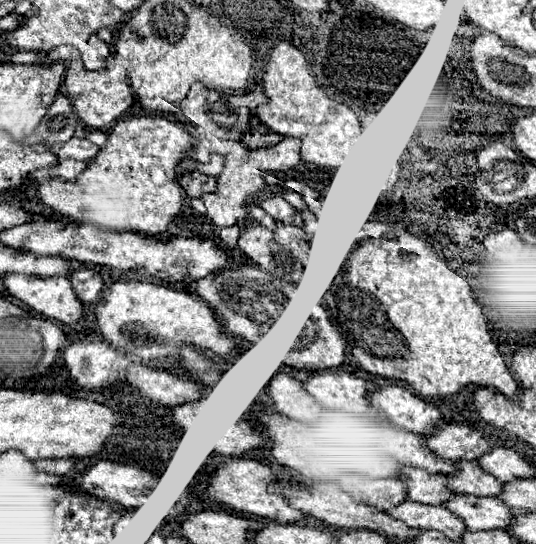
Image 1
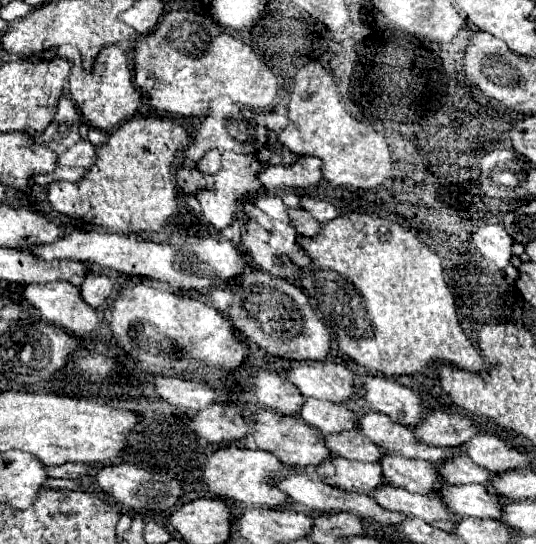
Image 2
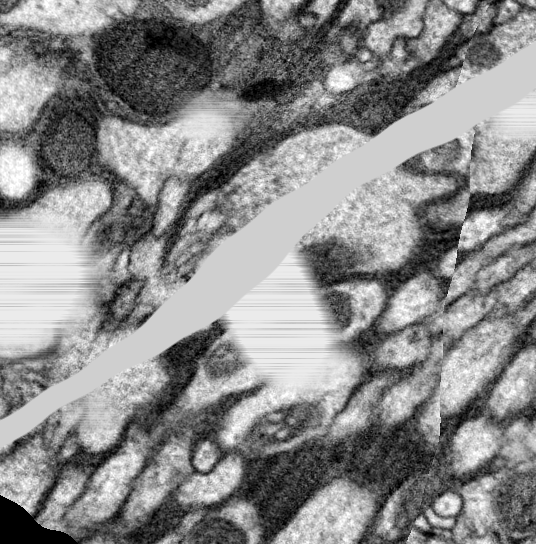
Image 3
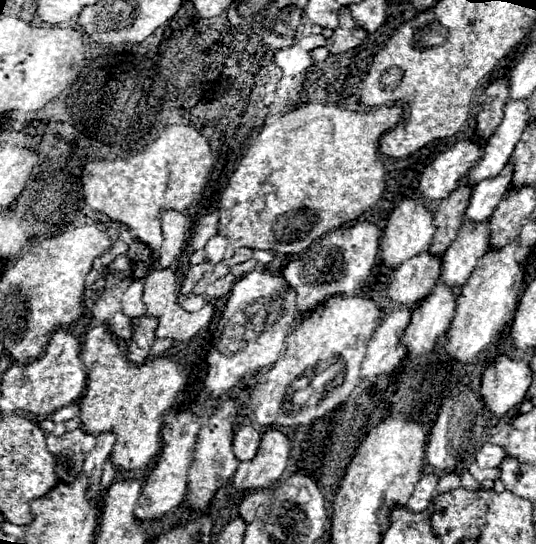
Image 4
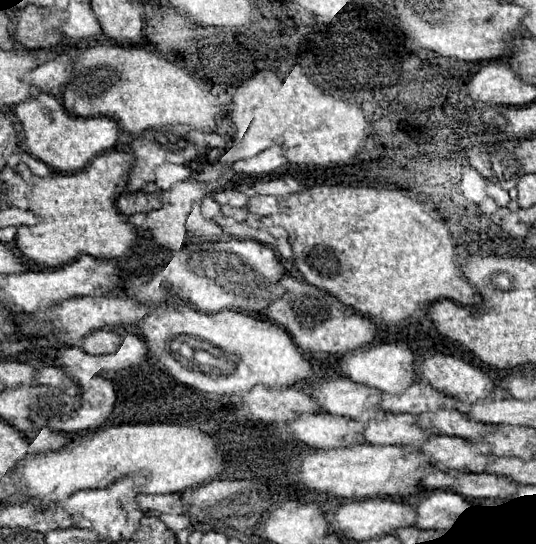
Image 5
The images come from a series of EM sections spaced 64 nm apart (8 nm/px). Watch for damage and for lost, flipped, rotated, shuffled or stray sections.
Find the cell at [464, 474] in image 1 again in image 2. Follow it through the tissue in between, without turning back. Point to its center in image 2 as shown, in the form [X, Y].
[461, 470]

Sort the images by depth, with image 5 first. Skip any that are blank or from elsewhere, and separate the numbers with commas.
5, 4, 3, 2, 1

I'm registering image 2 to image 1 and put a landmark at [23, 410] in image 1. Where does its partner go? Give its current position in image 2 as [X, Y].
[26, 412]

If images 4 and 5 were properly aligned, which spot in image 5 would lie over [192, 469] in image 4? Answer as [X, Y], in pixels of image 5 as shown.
[51, 306]

